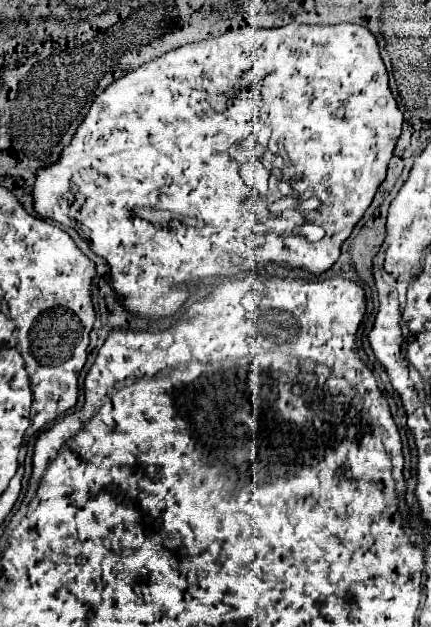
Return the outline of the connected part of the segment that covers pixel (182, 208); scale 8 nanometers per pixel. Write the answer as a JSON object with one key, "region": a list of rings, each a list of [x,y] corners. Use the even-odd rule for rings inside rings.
{"region":[[[288,23],[278,29],[238,29],[168,51],[108,85],[108,89],[92,101],[88,115],[72,135],[70,145],[62,149],[60,159],[36,171],[32,189],[34,211],[58,223],[70,217],[86,227],[90,249],[110,265],[109,284],[114,293],[120,293],[118,303],[128,313],[138,307],[134,317],[160,323],[172,319],[180,307],[200,291],[204,279],[232,277],[242,271],[258,269],[260,265],[252,265],[252,257],[256,257],[256,249],[264,249],[268,239],[266,233],[272,233],[272,243],[278,243],[276,233],[286,229],[286,213],[288,217],[300,217],[300,221],[292,225],[310,221],[324,227],[326,235],[320,257],[338,261],[340,245],[350,237],[354,225],[362,219],[378,185],[386,177],[386,167],[400,137],[402,121],[402,111],[388,87],[388,73],[376,37],[366,27],[346,23]],[[264,127],[270,129],[266,149],[276,155],[274,167],[284,173],[284,179],[292,185],[296,195],[302,199],[316,195],[322,201],[318,211],[284,211],[284,219],[274,217],[266,223],[268,217],[258,200],[268,209],[267,170],[259,168],[261,152],[255,152],[260,149],[258,137]],[[88,167],[98,171],[98,179],[86,183],[80,171]],[[248,188],[254,197],[248,197]],[[76,197],[84,197],[84,201],[74,211]],[[143,208],[170,212],[174,215],[172,220],[178,221],[160,227],[136,215]],[[186,217],[198,219],[198,225],[182,223]],[[162,245],[168,245],[168,253],[162,251]],[[162,281],[170,281],[170,285],[164,289]]]}

